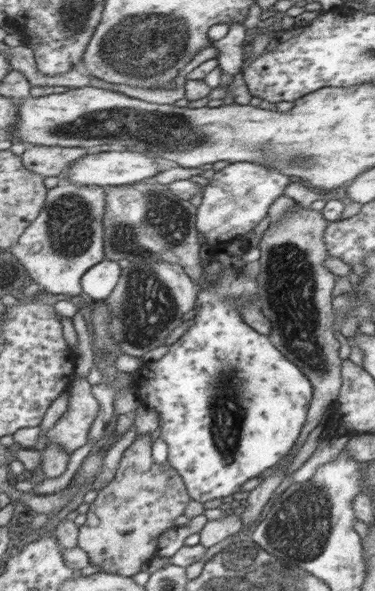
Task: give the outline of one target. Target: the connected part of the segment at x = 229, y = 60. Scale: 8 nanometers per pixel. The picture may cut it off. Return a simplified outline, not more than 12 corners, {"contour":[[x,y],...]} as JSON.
{"contour":[[231,22],[213,41],[222,74],[235,78],[245,61],[247,28]]}

